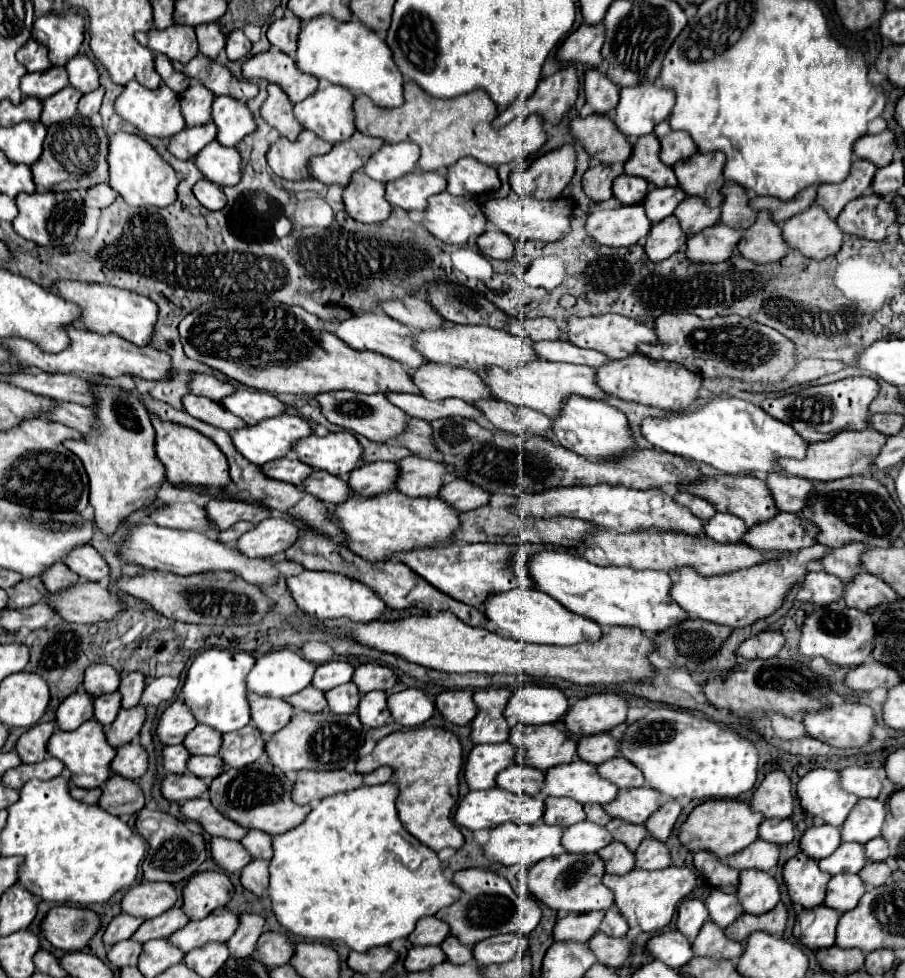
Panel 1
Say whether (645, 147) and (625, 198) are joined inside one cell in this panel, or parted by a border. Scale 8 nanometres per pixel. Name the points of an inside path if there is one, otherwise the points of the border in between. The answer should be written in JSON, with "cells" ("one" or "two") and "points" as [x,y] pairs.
{"cells":"two","points":[[621,171],[632,176],[641,176],[642,178],[644,178],[644,180],[647,180],[649,182],[650,188]]}

